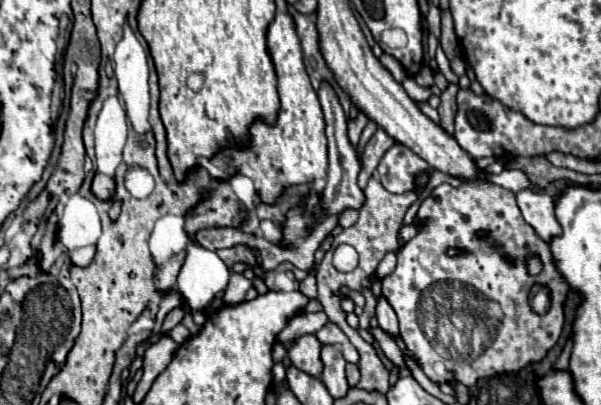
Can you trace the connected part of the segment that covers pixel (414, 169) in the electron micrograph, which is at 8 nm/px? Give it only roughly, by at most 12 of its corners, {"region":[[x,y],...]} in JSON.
{"region":[[392,146],[378,164],[391,193],[415,189],[429,170],[406,146]]}

